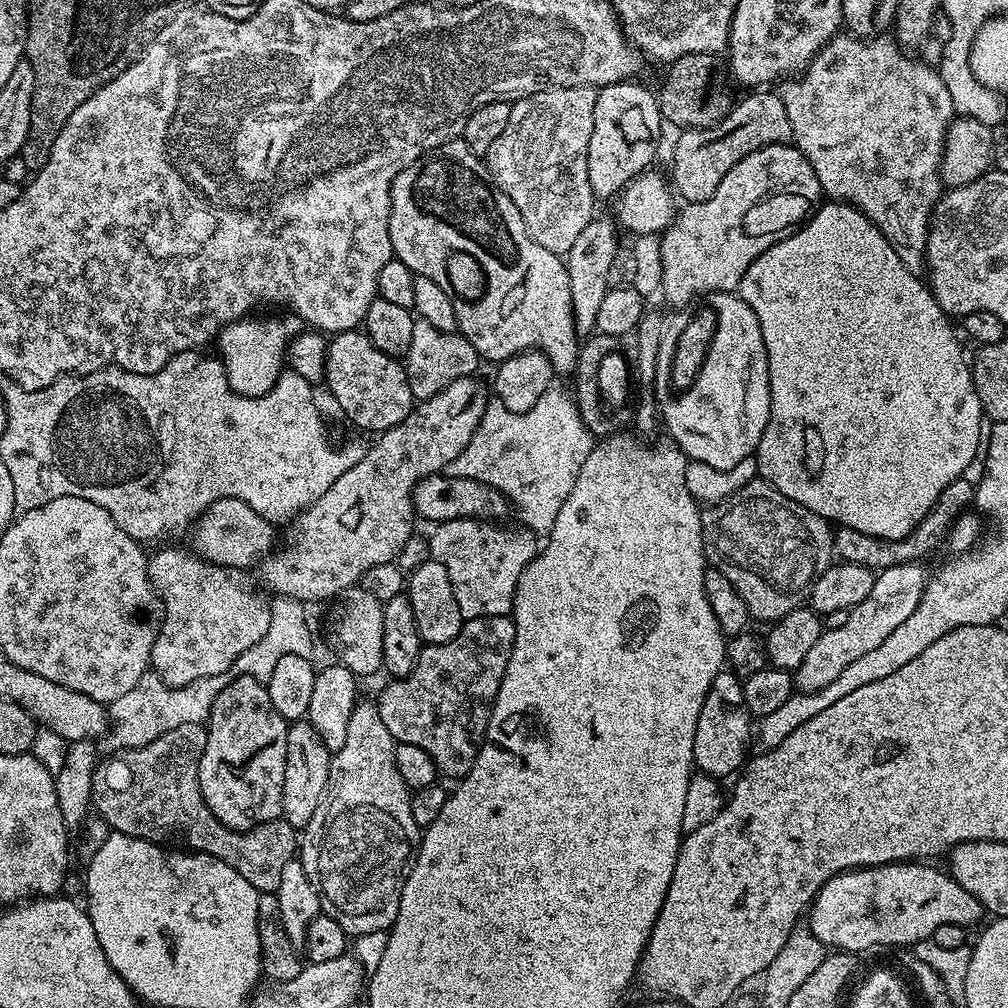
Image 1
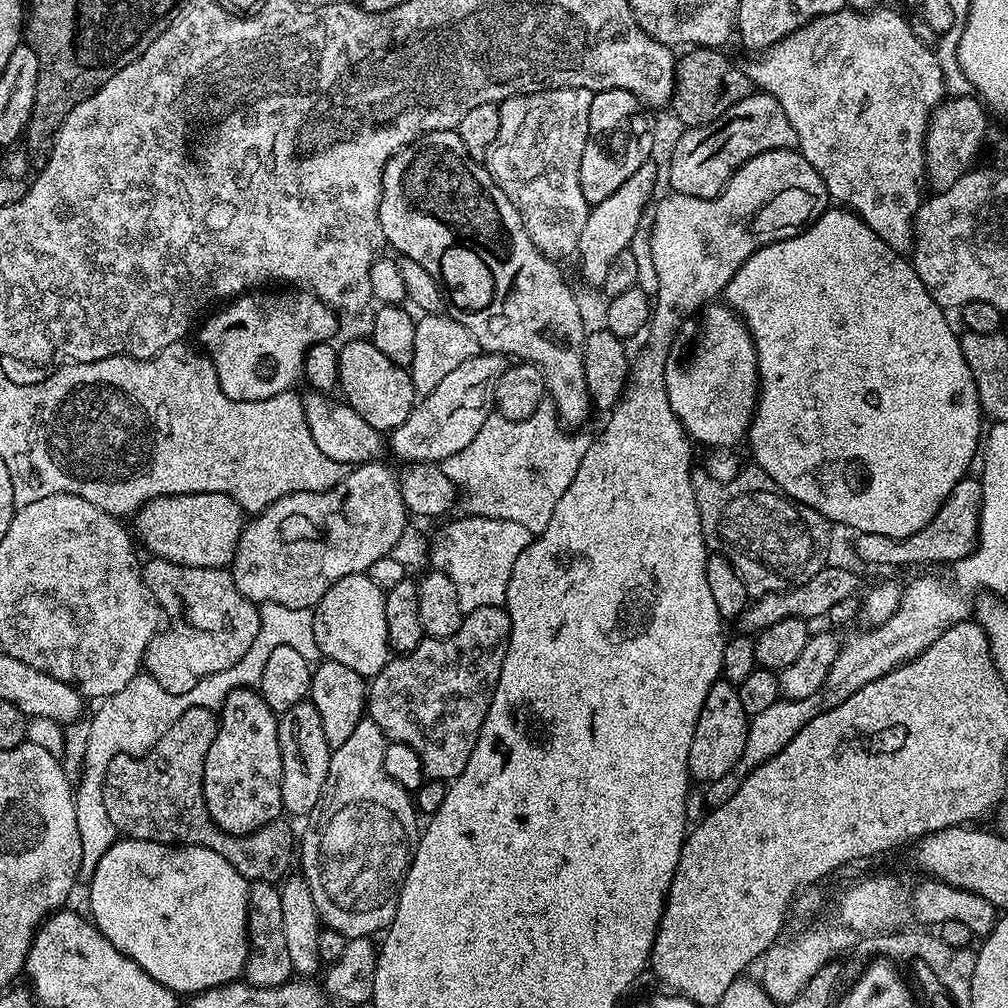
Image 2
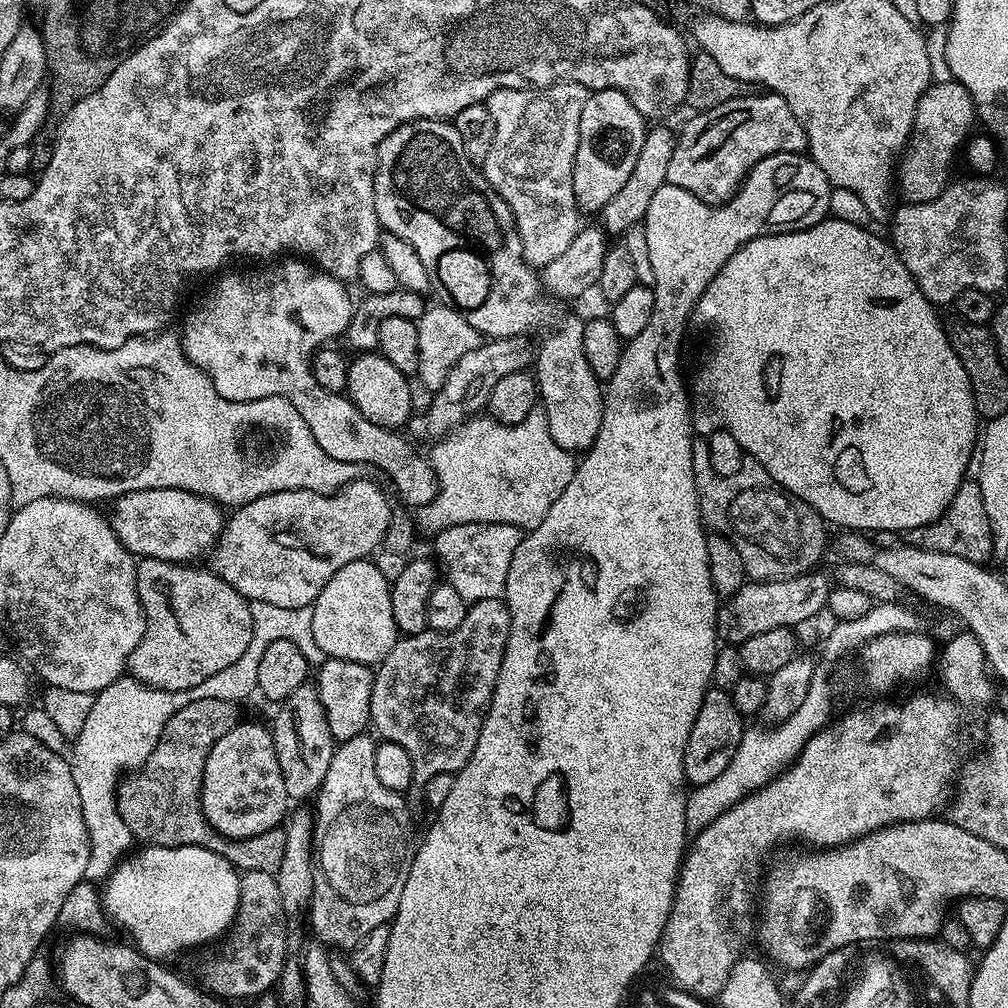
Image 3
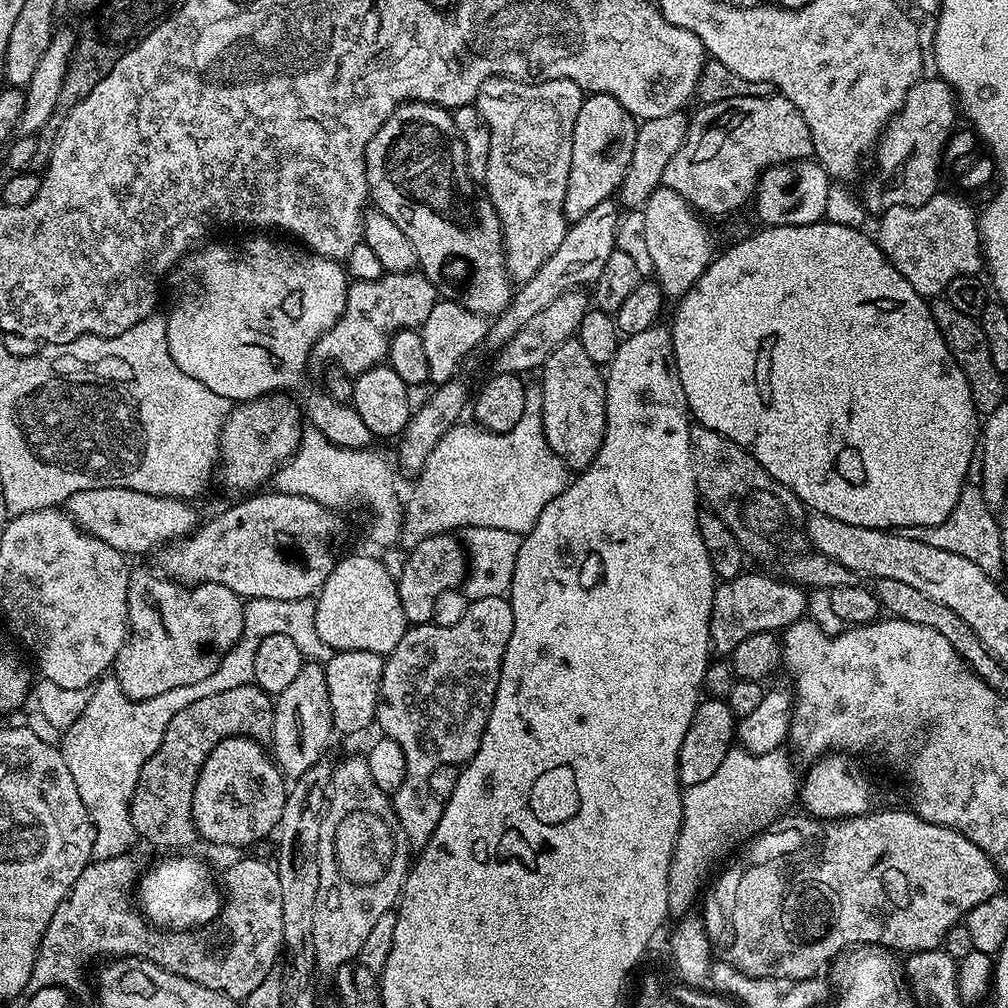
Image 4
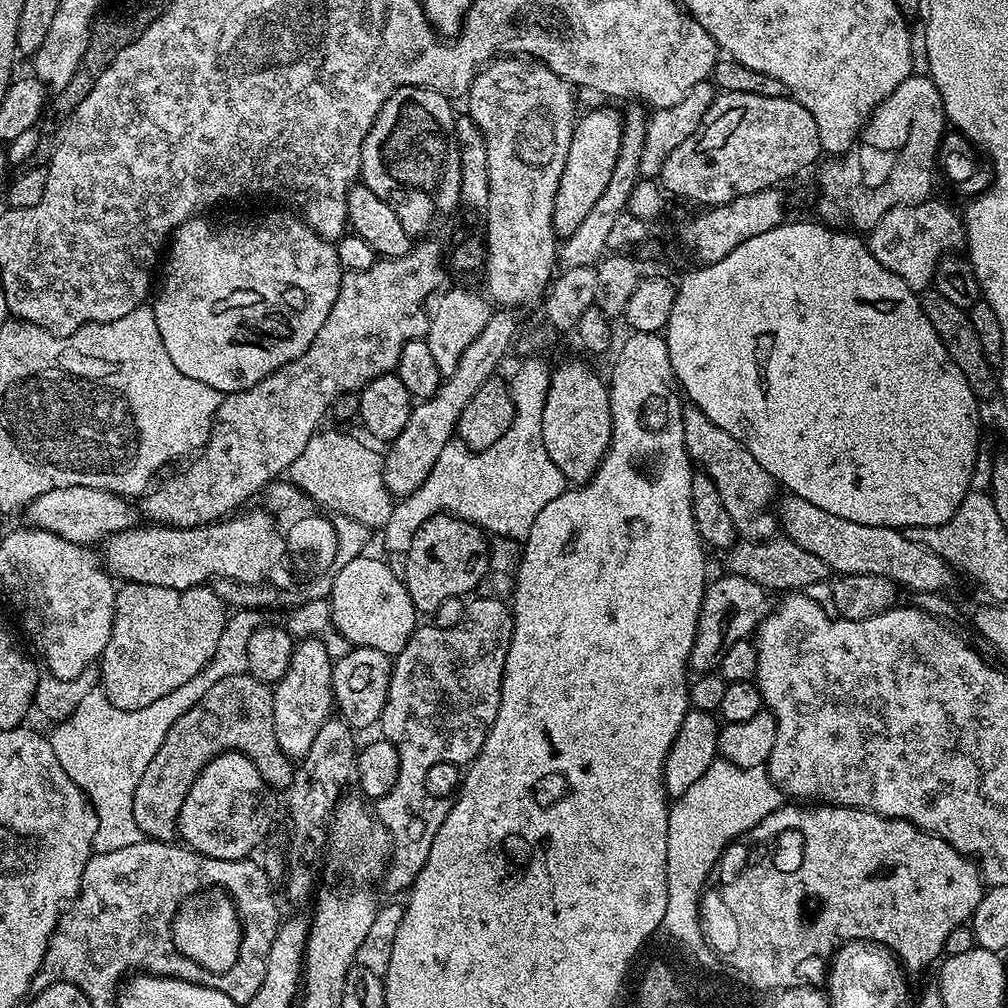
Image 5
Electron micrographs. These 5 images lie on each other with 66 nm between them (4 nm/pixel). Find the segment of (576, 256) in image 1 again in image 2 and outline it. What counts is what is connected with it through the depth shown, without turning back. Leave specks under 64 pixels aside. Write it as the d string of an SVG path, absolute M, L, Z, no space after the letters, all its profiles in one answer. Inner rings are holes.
M649 162L638 166L638 170L634 170L634 174L630 174L630 178L626 178L626 182L622 182L622 186L618 186L618 190L606 198L606 202L598 202L589 207L586 226L582 230L582 238L578 238L576 252L580 256L581 278L596 290L603 289L610 262L614 262L618 254L629 251L631 239L645 223L644 207L653 203L652 195L656 192L654 164Z

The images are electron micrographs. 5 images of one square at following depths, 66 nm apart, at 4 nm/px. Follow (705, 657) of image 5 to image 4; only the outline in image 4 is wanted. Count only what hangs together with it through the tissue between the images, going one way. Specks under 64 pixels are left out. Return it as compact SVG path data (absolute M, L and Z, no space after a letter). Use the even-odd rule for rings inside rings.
M745 571L732 580L717 583L712 603L710 634L715 651L730 654L742 638L759 632L779 633L798 620L805 619L809 593L800 585L791 582L783 584L760 572Z

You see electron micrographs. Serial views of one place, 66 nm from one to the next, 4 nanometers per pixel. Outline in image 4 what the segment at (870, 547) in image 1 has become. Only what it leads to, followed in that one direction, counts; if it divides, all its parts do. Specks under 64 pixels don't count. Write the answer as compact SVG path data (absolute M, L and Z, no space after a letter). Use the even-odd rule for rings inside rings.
M965 486L960 491L958 502L954 506L954 510L950 510L946 522L929 528L922 526L906 528L903 529L902 534L906 538L914 538L914 542L926 542L926 546L938 546L938 550L950 550L950 554L962 554L962 558L970 558L970 562L974 562L974 566L981 568L986 575L996 578L999 577L999 572L1004 568L1004 540L1000 537L1000 524L992 512L995 511L986 502L984 493L979 487Z

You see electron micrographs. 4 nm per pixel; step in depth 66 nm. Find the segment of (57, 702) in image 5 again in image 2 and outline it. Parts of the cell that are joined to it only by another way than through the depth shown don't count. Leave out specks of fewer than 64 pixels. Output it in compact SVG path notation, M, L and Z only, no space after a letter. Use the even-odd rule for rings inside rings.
M118 691L117 694L107 696L99 704L101 705L95 712L89 728L83 718L77 718L71 724L63 725L62 728L62 732L64 732L64 756L62 752L64 772L70 780L74 780L81 771L80 785L79 782L75 785L74 795L76 797L76 817L78 818L78 838L82 838L82 862L80 863L78 880L84 886L91 882L98 862L102 862L102 854L106 854L106 850L110 850L110 846L118 839L114 822L110 822L110 814L106 814L104 779L106 778L106 770L109 769L110 762L114 757L128 756L128 750L122 750L122 693Z

